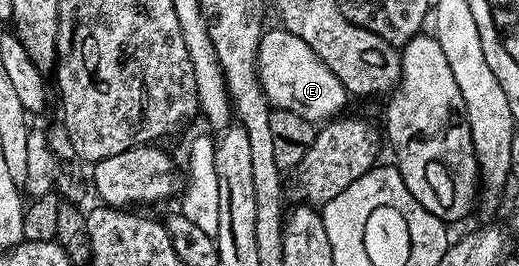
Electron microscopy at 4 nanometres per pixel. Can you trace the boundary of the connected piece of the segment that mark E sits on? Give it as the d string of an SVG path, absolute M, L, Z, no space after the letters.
M285 28L277 29L267 29L258 45L258 75L271 107L296 112L296 116L304 116L304 120L315 124L341 115L348 101L344 84L332 76L320 56L300 36L292 36Z

